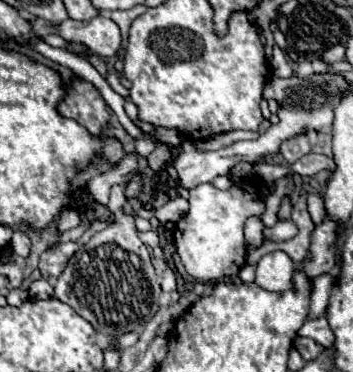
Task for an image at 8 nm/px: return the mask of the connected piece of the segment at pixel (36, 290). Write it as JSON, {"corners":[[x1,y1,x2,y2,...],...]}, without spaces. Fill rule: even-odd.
{"corners":[[43,279,31,283,29,291,31,291,31,297,37,297,37,299,41,299,41,297,51,297,51,295,53,295,53,287,51,287,51,283,45,283]]}

